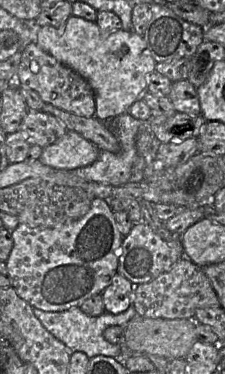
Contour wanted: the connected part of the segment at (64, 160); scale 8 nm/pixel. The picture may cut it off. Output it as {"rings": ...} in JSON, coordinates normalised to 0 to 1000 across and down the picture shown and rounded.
{"rings":[[[302,348],[244,382],[187,396],[187,439],[258,455],[329,455],[422,433],[444,398],[342,353]]]}

